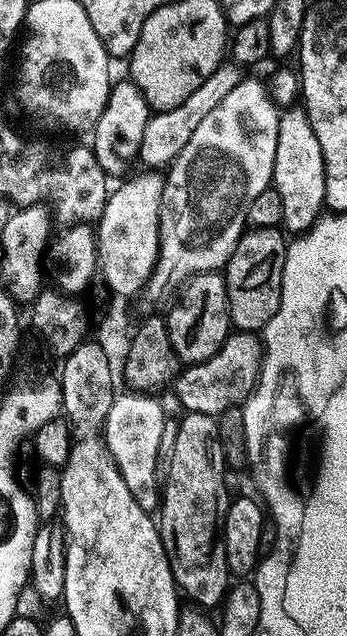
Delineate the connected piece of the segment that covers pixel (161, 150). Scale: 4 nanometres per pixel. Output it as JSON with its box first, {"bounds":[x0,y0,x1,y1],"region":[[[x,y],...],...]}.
{"bounds":[139,63,240,171],"region":[[[234,63],[221,64],[217,71],[213,71],[213,75],[209,75],[209,79],[205,79],[205,83],[201,83],[201,87],[197,87],[197,91],[193,91],[193,95],[189,95],[189,99],[185,99],[185,103],[181,103],[181,107],[173,107],[167,113],[152,112],[150,119],[145,123],[145,135],[139,148],[142,164],[147,164],[144,166],[151,171],[159,171],[170,166],[181,147],[189,143],[193,131],[197,131],[201,119],[205,119],[205,115],[209,115],[209,111],[213,111],[217,103],[221,103],[221,99],[229,95],[229,91],[233,91],[233,87],[237,87],[240,79],[240,66]]]}

